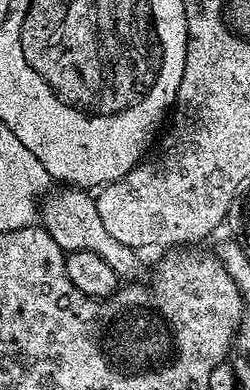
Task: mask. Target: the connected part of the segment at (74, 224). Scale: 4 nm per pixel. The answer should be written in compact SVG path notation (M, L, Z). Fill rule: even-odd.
M64 187L63 191L48 195L41 204L39 216L41 224L51 236L53 245L63 252L91 251L107 260L119 278L135 273L139 268L138 253L129 246L119 243L115 237L108 235L103 220L100 219L96 199L80 187Z

